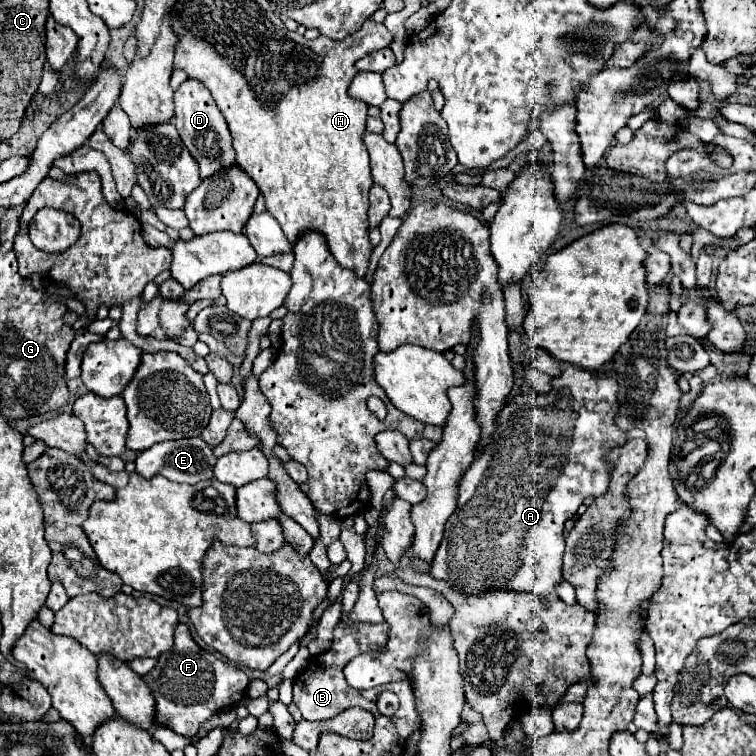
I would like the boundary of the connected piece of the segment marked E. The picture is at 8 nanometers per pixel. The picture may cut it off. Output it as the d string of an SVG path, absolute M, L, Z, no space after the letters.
M185 438L185 440L169 440L151 446L149 450L143 450L137 454L137 474L143 478L153 478L157 474L173 480L173 482L183 482L183 484L197 484L201 480L211 480L213 478L213 468L215 468L217 456L213 450L201 440L201 438Z

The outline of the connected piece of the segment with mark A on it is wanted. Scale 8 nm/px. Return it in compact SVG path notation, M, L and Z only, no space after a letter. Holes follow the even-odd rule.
M567 366L559 378L553 378L553 390L549 394L519 394L509 400L499 414L499 430L493 434L493 442L477 454L459 484L457 510L445 524L445 536L435 552L431 576L445 580L455 590L467 594L479 594L493 588L525 590L535 594L555 592L563 580L563 524L577 514L577 508L587 496L601 496L607 490L611 466L603 460L603 454L625 444L625 432L621 432L613 422L619 408L615 394L615 374L593 376L575 366ZM527 414L545 414L535 422L537 426L533 426L531 432L527 432Z

